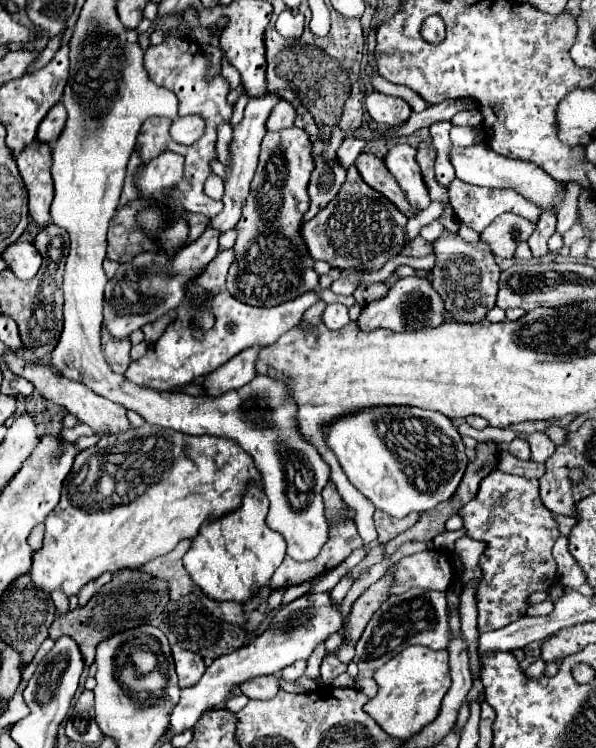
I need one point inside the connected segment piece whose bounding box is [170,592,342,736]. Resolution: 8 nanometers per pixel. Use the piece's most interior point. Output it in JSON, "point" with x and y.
{"point":[295,629]}

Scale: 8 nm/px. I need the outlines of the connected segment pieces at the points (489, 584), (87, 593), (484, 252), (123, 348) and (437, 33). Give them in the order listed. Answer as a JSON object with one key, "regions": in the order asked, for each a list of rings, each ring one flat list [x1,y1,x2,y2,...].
{"regions":[[[494,470,490,476,482,480,478,496,460,510,460,516,464,518,468,536,488,546,488,552,482,552,480,556,480,568,484,570,484,576,476,594,478,596,478,628,480,632,490,632,490,630,508,626,510,622,526,614,528,596,532,592,542,592,556,584,556,562,552,558,552,546,556,538,560,536,556,516,548,512,548,508,544,508,540,500,538,480,526,480,522,476,512,476,498,470]],[[106,572,104,576,92,580,92,584,86,584,86,586,78,592,78,602,84,606,84,604,86,604,86,602,88,602,88,600,90,600,90,598,92,598,92,596,94,596,94,594,96,594,96,592,98,592,98,590,108,582,108,580,110,580,110,578,112,578,112,574]],[[482,238,474,244,440,244,434,242,434,254,436,254,436,266,432,268,434,280,432,286,436,292,440,292,440,298,444,300,444,308,454,314,454,320,458,322,478,322,486,316,488,310,496,306,496,294,498,294,498,276,500,268,494,262,492,250,488,248,488,242]],[[102,332,102,350,106,360,112,364,112,370,116,374,124,374,130,364,130,338,116,340,114,336,108,336,108,332]],[[428,16,420,32,424,40,428,40,428,44,438,44,440,40,444,40,444,22,440,20,440,16]]]}

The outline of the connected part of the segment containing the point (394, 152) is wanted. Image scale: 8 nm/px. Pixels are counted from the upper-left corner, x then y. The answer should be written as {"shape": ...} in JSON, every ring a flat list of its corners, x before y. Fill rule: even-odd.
{"shape":[[394,144,384,154,384,164,390,174,398,180,402,190,408,194,408,200,414,208,424,210,432,200,428,196,428,188,420,176,420,166,416,162,416,146,410,144]]}

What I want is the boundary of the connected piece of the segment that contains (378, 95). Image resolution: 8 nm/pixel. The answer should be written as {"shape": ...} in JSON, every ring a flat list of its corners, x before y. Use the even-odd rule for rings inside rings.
{"shape":[[372,92,366,98,366,110,374,122,384,126,400,126,412,114,410,106,402,98,386,96,382,92]]}

